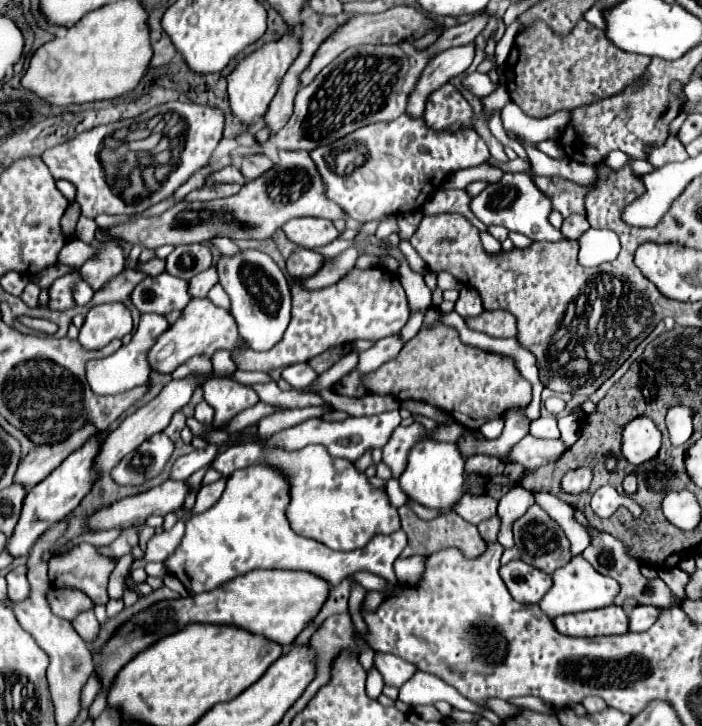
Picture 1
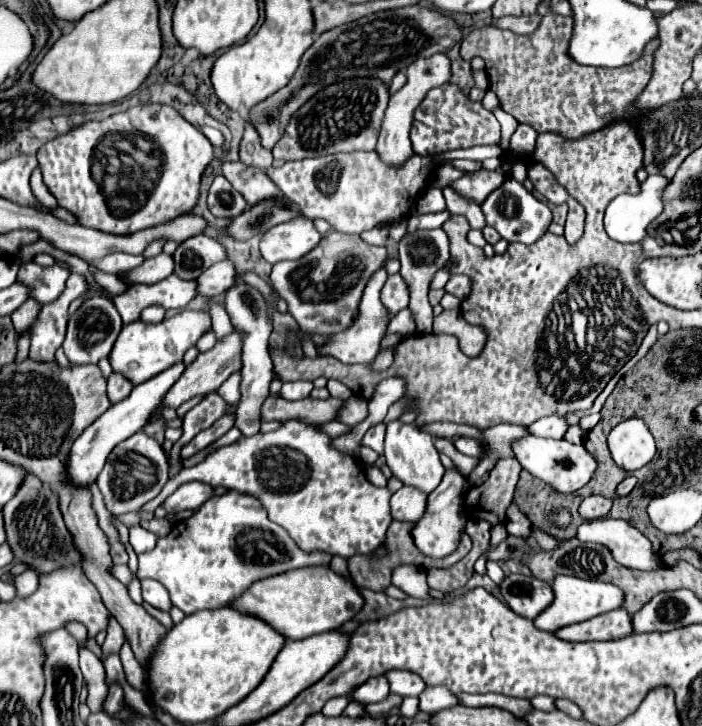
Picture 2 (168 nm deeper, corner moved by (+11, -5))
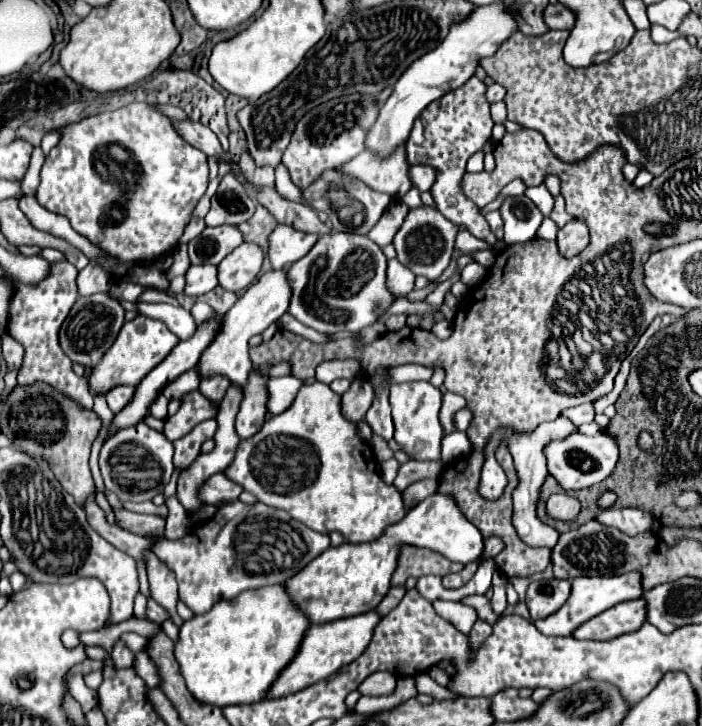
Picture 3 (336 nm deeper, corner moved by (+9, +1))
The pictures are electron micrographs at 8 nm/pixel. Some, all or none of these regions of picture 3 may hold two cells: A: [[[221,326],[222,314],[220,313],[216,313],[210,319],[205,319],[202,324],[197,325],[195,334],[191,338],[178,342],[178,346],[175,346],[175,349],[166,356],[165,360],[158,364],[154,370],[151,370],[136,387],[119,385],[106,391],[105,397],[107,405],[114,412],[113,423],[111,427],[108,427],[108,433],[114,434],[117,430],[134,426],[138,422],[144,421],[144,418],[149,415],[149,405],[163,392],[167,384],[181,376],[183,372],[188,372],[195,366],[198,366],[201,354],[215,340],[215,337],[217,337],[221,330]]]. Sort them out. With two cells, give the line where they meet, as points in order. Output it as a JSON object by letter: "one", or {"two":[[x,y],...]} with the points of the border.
{"A":{"two":[[136,387],[130,402],[114,414]]}}

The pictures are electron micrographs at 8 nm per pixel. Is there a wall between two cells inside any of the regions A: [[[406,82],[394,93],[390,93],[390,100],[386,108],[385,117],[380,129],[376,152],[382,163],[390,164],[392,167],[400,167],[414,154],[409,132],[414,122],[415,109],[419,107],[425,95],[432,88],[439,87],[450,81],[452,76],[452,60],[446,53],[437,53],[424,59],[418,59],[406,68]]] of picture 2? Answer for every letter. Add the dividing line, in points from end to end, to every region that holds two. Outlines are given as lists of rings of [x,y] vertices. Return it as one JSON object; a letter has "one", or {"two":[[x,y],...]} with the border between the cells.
{"A":"one"}

